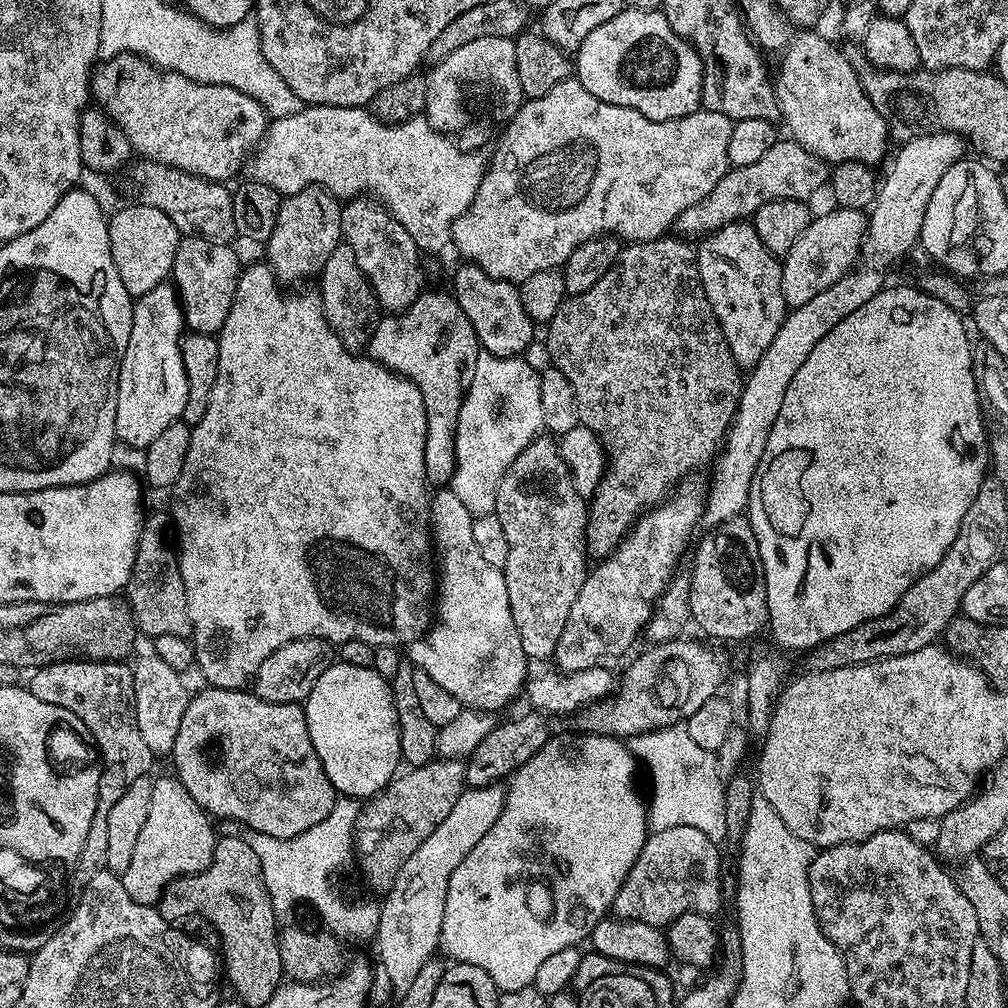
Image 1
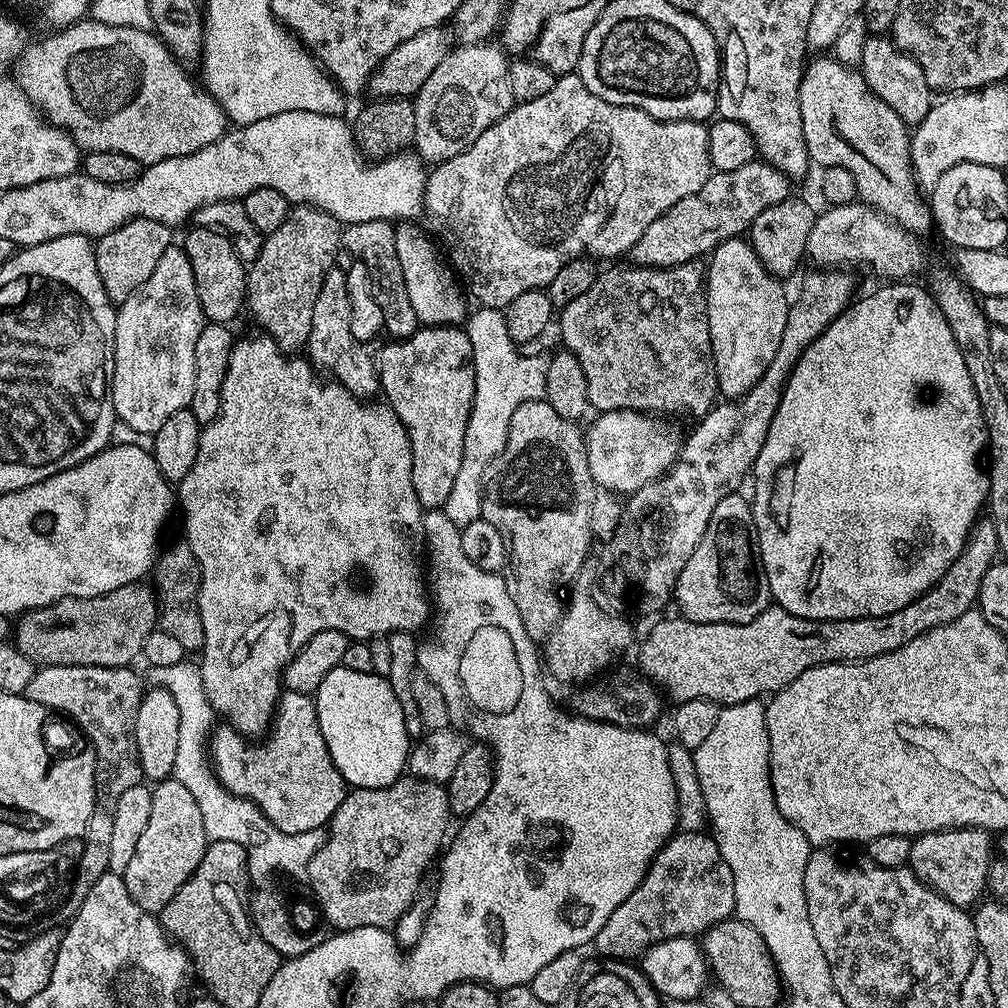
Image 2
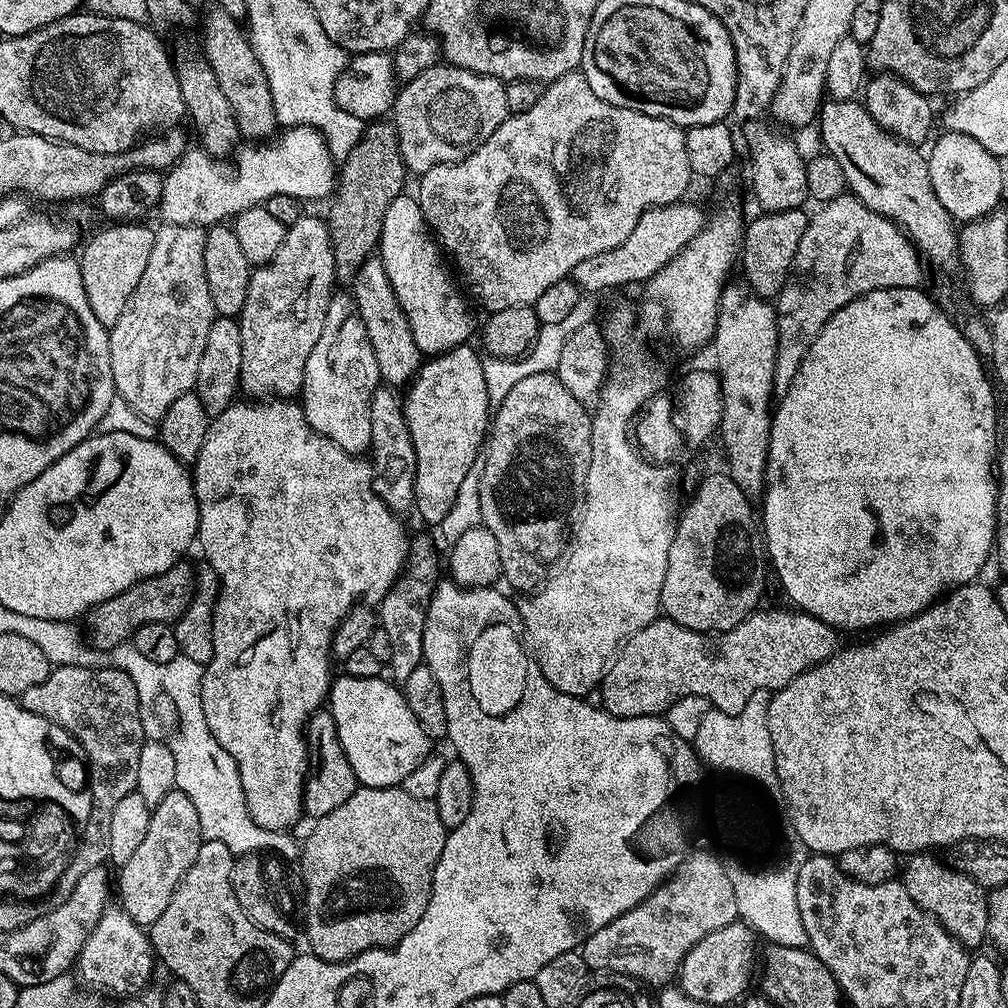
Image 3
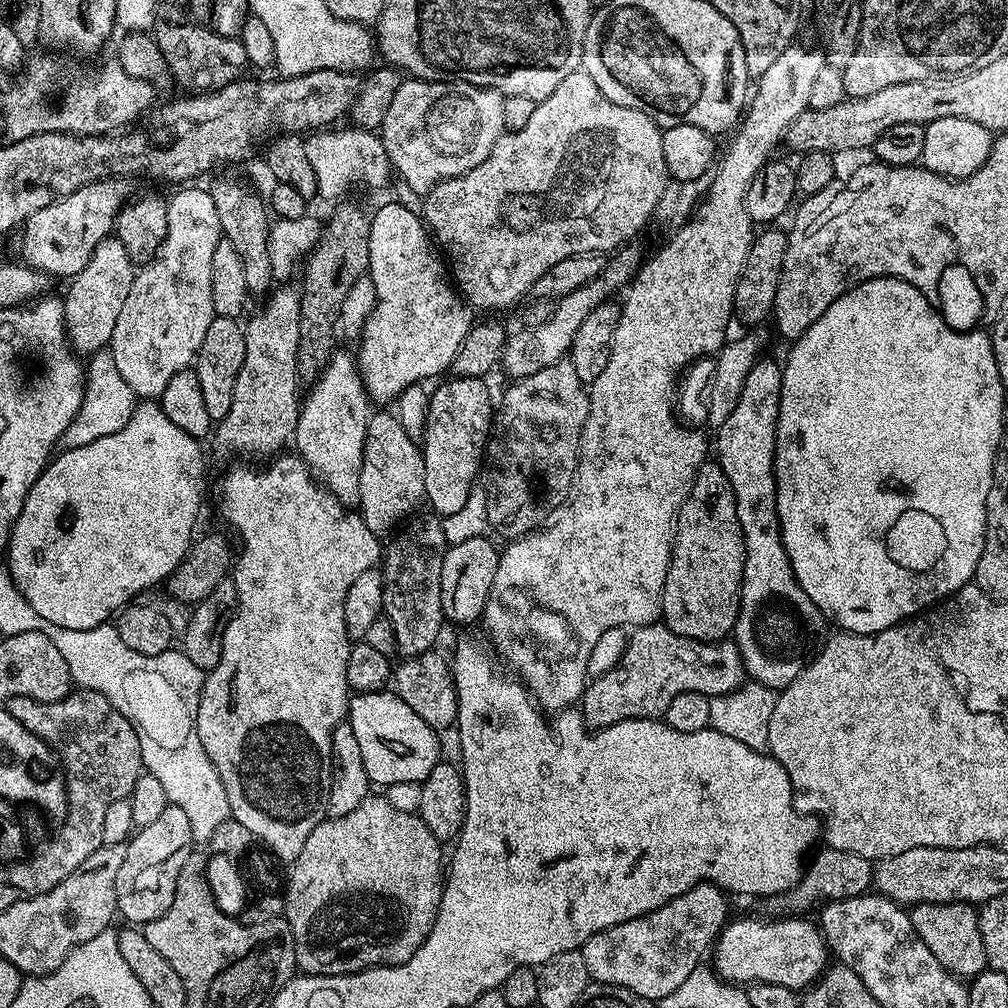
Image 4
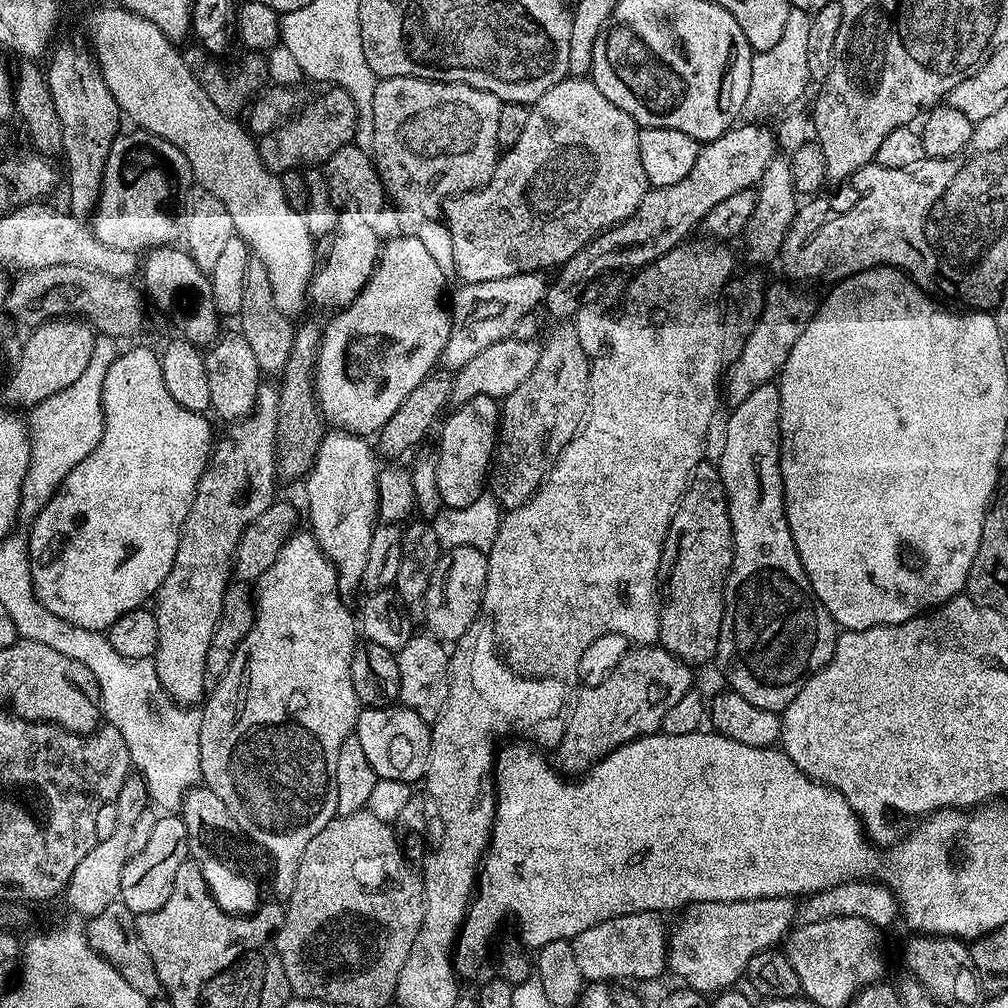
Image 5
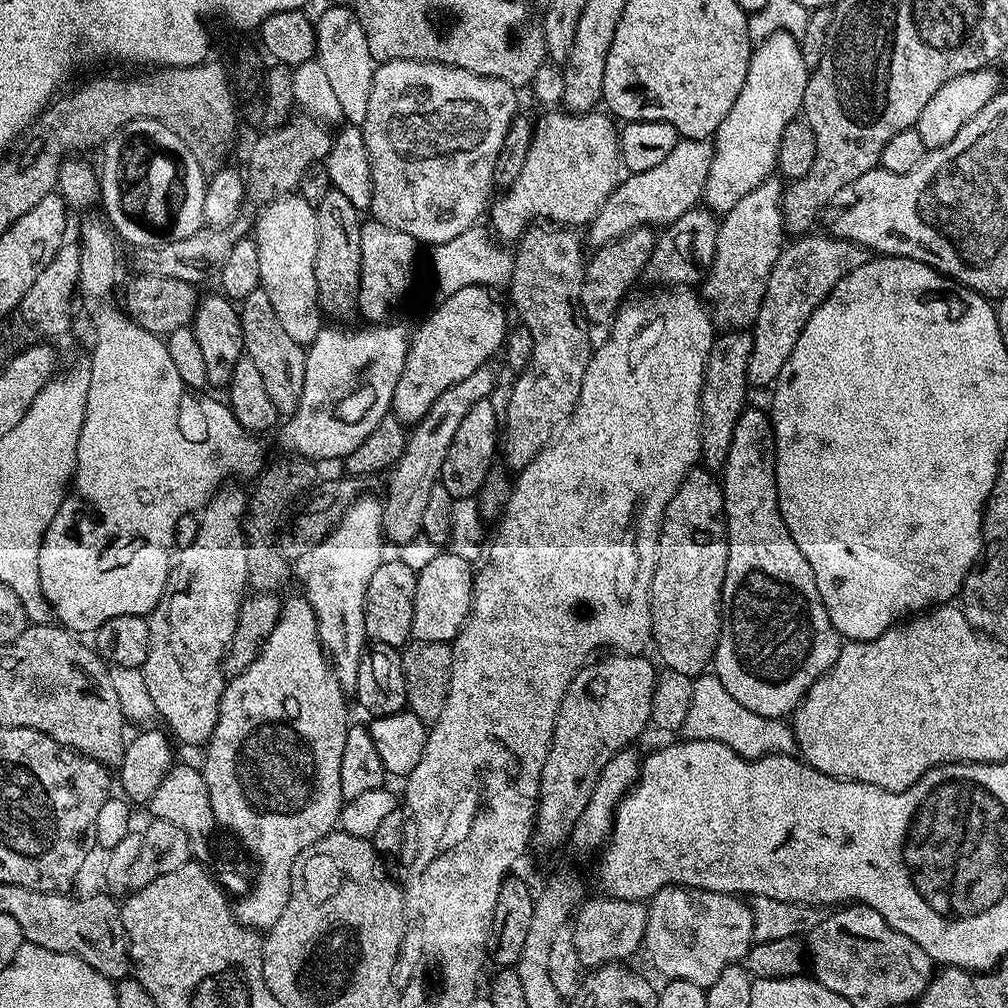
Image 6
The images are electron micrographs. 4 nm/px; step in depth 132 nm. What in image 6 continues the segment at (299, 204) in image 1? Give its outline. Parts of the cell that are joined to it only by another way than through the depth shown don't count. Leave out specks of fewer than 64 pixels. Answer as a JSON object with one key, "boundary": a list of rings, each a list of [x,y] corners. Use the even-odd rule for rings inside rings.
{"boundary":[[[221,486],[211,500],[199,509],[200,525],[196,537],[185,548],[175,549],[172,563],[168,566],[168,577],[164,593],[154,610],[147,617],[150,626],[150,650],[143,666],[146,690],[157,717],[168,723],[167,731],[184,744],[207,745],[218,722],[220,699],[224,693],[224,655],[234,638],[238,626],[240,605],[246,599],[248,583],[248,542],[244,539],[244,514],[248,510],[248,496],[240,488]]]}

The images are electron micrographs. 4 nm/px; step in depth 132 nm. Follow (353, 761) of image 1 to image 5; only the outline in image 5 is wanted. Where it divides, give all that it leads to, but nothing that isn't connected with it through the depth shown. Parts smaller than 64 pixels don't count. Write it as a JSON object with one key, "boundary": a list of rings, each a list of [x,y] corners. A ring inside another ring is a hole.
{"boundary":[[[403,706],[361,707],[354,735],[358,742],[362,742],[362,750],[379,779],[394,778],[411,785],[415,785],[416,780],[420,782],[425,779],[431,752],[431,727],[425,720],[418,718],[414,710]]]}

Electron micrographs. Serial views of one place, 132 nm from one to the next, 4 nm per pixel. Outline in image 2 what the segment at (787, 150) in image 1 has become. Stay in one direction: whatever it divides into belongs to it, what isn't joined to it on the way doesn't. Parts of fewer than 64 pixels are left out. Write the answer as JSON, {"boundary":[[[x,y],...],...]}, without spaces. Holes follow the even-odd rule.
{"boundary":[[[759,158],[746,162],[746,166],[738,166],[738,170],[713,171],[698,194],[690,194],[690,198],[674,202],[666,214],[654,218],[654,222],[646,226],[646,234],[634,242],[631,263],[641,264],[643,268],[669,268],[675,264],[699,261],[722,242],[743,237],[766,206],[789,199],[788,187],[788,177]]]}

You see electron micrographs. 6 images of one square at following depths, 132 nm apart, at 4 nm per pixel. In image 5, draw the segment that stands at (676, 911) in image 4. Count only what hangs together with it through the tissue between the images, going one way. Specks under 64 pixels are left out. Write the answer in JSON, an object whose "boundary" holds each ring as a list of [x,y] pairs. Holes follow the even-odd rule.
{"boundary":[[[659,912],[622,914],[613,920],[590,926],[571,941],[579,969],[588,982],[628,982],[652,980],[668,968],[669,929],[664,929],[665,917]]]}

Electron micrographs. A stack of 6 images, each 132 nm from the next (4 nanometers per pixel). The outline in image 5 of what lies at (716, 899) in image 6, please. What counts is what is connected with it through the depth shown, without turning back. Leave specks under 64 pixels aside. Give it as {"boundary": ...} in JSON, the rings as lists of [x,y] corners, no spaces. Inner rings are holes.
{"boundary":[[[779,896],[771,900],[735,900],[697,904],[671,933],[668,968],[695,992],[719,994],[731,989],[736,979],[748,971],[750,958],[779,945],[787,937],[798,916],[795,899]]]}

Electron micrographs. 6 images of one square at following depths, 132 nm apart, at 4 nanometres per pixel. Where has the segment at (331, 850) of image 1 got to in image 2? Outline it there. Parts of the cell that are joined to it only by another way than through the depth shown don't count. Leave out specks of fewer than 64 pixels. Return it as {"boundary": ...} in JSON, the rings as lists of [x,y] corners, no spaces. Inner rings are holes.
{"boundary":[[[187,659],[178,666],[155,669],[155,683],[164,688],[178,705],[178,754],[174,758],[174,778],[194,794],[198,810],[202,810],[202,822],[206,826],[209,841],[238,842],[248,855],[248,876],[251,879],[268,882],[275,872],[307,873],[310,858],[324,845],[324,828],[310,830],[302,834],[286,834],[274,826],[262,814],[253,800],[237,796],[224,787],[216,775],[210,759],[210,737],[214,727],[214,713],[206,698],[206,686],[202,686],[199,663]]]}

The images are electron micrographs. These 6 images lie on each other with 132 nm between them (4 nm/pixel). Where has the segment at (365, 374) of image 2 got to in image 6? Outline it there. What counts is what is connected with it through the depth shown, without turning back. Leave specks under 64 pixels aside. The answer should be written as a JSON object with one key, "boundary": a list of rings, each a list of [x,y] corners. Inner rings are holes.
{"boundary":[[[357,495],[327,538],[314,546],[314,550],[310,550],[310,554],[306,554],[302,561],[305,572],[302,595],[314,610],[324,651],[332,662],[338,682],[348,694],[356,691],[358,662],[368,640],[364,617],[366,586],[370,586],[374,570],[378,570],[378,566],[386,559],[383,509],[384,505],[377,497],[375,500],[372,496]]]}

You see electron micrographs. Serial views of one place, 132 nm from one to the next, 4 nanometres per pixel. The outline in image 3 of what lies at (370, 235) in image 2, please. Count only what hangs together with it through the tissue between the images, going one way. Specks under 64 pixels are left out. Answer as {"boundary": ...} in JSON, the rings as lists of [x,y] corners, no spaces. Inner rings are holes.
{"boundary":[[[378,258],[365,260],[355,276],[351,277],[350,284],[350,295],[356,302],[356,311],[366,326],[370,346],[374,346],[374,354],[378,358],[381,381],[388,386],[407,385],[420,368],[422,354],[414,342],[414,334],[402,306],[398,306],[394,286],[390,286],[390,278],[386,278],[384,264]]]}

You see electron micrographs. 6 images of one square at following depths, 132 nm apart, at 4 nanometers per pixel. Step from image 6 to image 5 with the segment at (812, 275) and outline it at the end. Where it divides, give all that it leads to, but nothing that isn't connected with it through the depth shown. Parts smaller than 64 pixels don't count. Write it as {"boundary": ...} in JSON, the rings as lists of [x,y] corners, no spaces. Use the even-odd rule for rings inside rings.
{"boundary":[[[788,282],[784,284],[776,284],[767,289],[764,293],[764,309],[758,318],[758,326],[754,326],[754,330],[750,334],[750,338],[746,338],[746,346],[742,346],[742,354],[738,354],[738,358],[731,361],[726,368],[726,384],[728,380],[728,405],[729,409],[736,408],[744,401],[754,390],[758,390],[758,386],[771,384],[779,377],[780,371],[784,369],[786,358],[790,358],[790,350],[794,350],[794,342],[798,342],[802,330],[806,330],[808,323],[814,318],[818,307],[817,301],[811,300],[804,292],[795,292],[793,285]]]}

